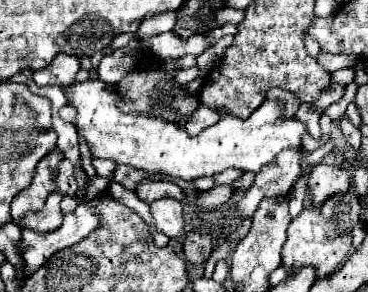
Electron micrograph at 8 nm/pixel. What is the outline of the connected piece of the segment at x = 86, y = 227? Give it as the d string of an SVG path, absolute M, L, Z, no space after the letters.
M101 200L81 202L77 210L65 214L63 224L51 232L23 230L21 254L25 254L25 276L33 274L33 270L37 270L55 252L77 244L81 238L87 238L101 222L101 216L95 212L99 202Z

